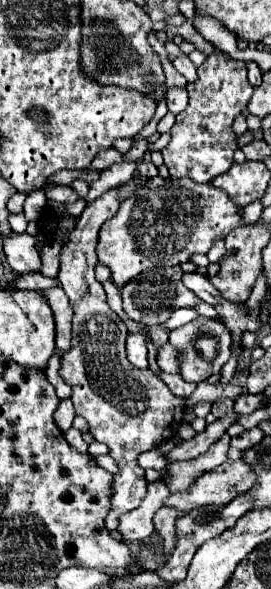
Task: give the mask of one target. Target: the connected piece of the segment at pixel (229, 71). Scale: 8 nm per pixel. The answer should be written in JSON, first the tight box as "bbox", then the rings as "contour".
{"bbox":[161,54,253,184],"contour":[[[211,54],[197,68],[197,80],[187,84],[189,104],[177,114],[177,122],[171,128],[171,142],[161,150],[169,174],[179,178],[189,178],[197,184],[207,184],[215,176],[227,172],[233,164],[233,152],[237,148],[231,124],[237,114],[241,114],[251,98],[253,86],[247,80],[245,62],[233,60],[227,54]]]}

